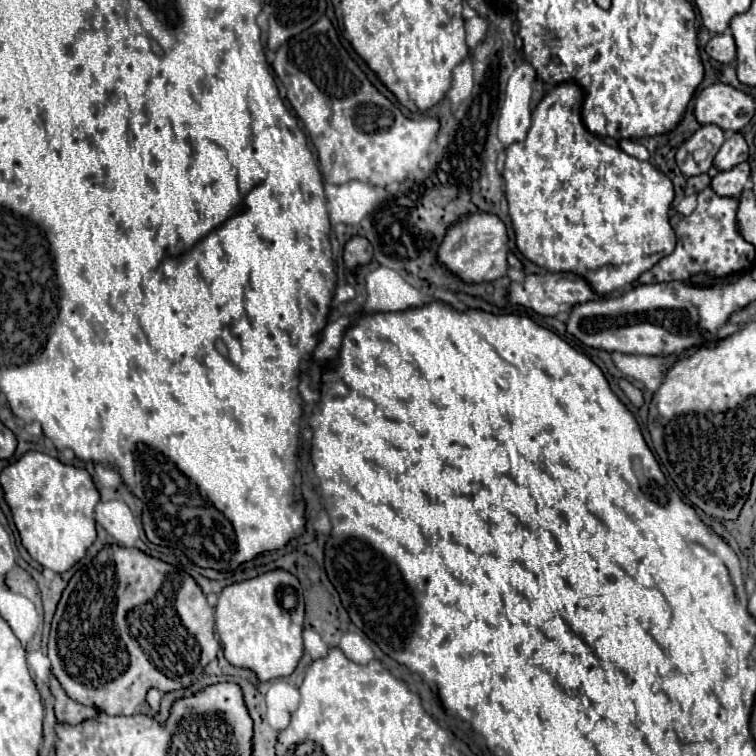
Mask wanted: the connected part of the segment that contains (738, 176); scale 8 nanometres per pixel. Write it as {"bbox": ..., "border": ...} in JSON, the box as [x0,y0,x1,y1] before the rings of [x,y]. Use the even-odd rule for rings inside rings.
{"bbox":[711,162,751,196],"border":[[[741,162],[737,166],[733,166],[727,172],[719,172],[713,180],[711,180],[711,188],[719,194],[719,196],[739,196],[747,178],[751,174],[749,162]]]}

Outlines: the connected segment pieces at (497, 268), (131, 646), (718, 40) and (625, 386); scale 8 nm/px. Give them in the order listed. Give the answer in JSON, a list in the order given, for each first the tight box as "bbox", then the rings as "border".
[{"bbox":[439,214,507,282],"border":[[[473,214],[461,218],[461,222],[449,228],[441,248],[439,262],[445,264],[451,272],[455,272],[465,282],[491,282],[507,274],[507,226],[499,216],[493,214]]]},{"bbox":[49,544,219,716],"border":[[[105,544],[89,564],[81,566],[71,576],[57,604],[49,634],[51,672],[71,700],[105,710],[111,716],[131,716],[137,712],[137,704],[145,702],[145,694],[151,686],[163,692],[179,690],[191,686],[195,676],[201,676],[201,670],[219,652],[213,626],[213,608],[187,572],[137,548]]]},{"bbox":[705,34,735,64],"border":[[[715,34],[707,46],[705,46],[707,54],[717,60],[717,62],[723,62],[723,64],[729,64],[733,58],[735,58],[735,40],[731,34]]]},{"bbox":[619,378,643,406],"border":[[[619,378],[619,388],[625,392],[625,396],[627,396],[635,406],[641,406],[641,404],[643,404],[643,394],[641,394],[641,390],[635,388],[629,380]]]}]

